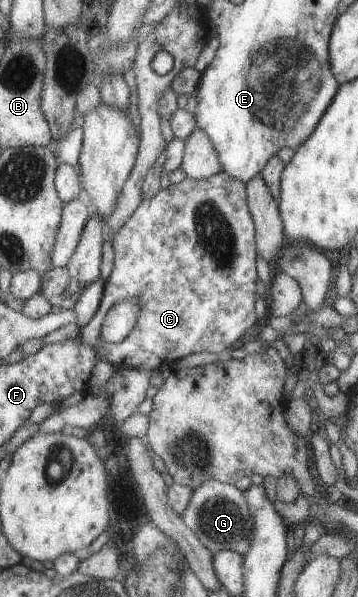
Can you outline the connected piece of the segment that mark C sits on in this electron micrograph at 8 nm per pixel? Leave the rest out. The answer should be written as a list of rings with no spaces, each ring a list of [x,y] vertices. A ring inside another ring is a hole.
[[[218,173],[214,177],[202,179],[202,181],[194,181],[185,178],[181,183],[171,184],[167,189],[160,189],[151,199],[143,199],[140,206],[134,211],[134,214],[122,225],[120,231],[114,235],[113,247],[115,252],[114,269],[112,275],[108,277],[104,287],[104,294],[96,314],[82,329],[80,329],[80,337],[86,345],[92,345],[98,353],[98,359],[110,363],[114,368],[126,369],[163,369],[168,363],[174,363],[184,359],[185,357],[195,353],[216,353],[219,354],[225,349],[230,349],[238,339],[241,339],[254,324],[259,320],[255,309],[256,282],[259,279],[257,274],[257,249],[256,249],[256,231],[252,215],[248,209],[247,203],[247,187],[242,181],[230,177],[228,173]],[[134,297],[136,301],[140,301],[140,315],[138,321],[132,329],[132,333],[121,343],[105,343],[102,341],[101,330],[106,318],[106,313],[122,299]]]

